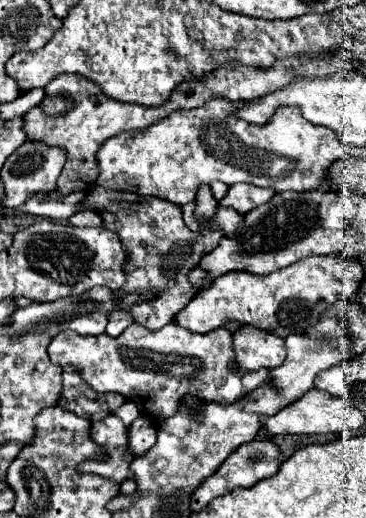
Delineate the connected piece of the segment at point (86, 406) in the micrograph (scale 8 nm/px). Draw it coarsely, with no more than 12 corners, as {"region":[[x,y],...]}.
{"region":[[63,369],[61,407],[101,421],[125,397],[97,393],[77,369]]}

